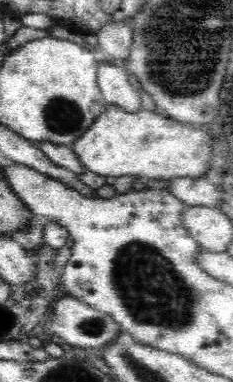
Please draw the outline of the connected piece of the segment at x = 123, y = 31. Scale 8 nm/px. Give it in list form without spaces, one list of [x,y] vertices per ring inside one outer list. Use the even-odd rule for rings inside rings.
[[[106,26],[102,27],[97,33],[99,49],[108,53],[108,57],[114,57],[114,59],[120,59],[120,61],[127,61],[130,57],[130,51],[132,51],[132,43],[134,41],[132,26]]]

